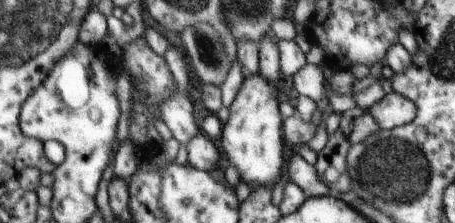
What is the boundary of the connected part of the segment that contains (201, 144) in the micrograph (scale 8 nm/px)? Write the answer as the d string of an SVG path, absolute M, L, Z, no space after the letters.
M204 133L194 136L188 144L188 164L192 164L194 168L206 172L215 172L219 170L218 162L222 160L223 152L218 144L210 140Z

